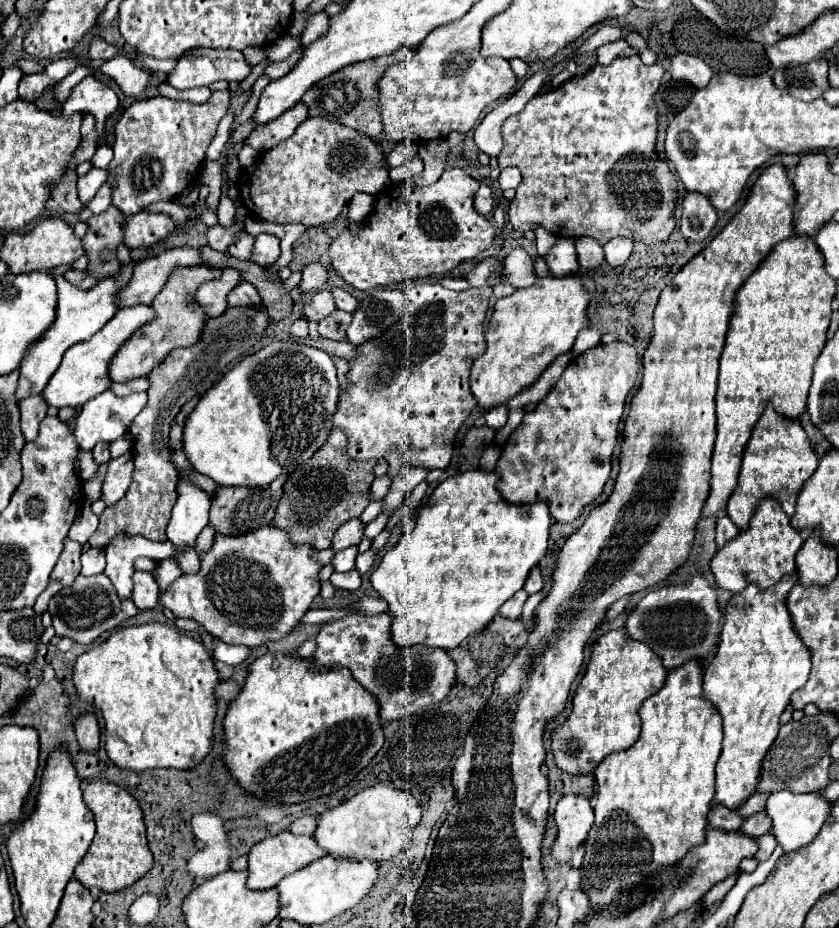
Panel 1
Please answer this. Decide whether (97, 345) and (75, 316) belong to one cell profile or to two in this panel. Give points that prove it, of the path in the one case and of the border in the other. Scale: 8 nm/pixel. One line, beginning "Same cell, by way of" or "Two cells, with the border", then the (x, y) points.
Two cells, with the border (61, 363), (64, 354), (70, 349), (70, 346), (92, 338), (100, 328), (106, 325), (106, 322), (109, 322), (114, 317), (119, 308)

